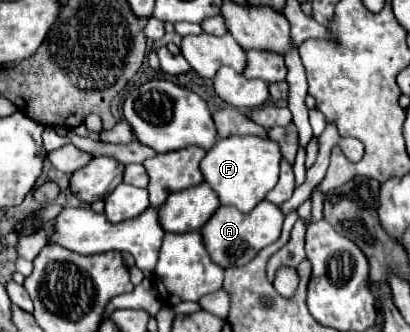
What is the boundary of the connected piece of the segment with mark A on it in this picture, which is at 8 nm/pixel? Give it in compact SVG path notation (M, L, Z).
M261 201L249 213L241 213L235 207L221 205L213 213L213 217L205 223L201 233L203 233L205 247L215 263L219 263L221 267L231 267L231 265L239 267L239 265L247 265L247 261L251 261L263 247L275 243L281 235L281 227L283 227L281 209L271 201Z

